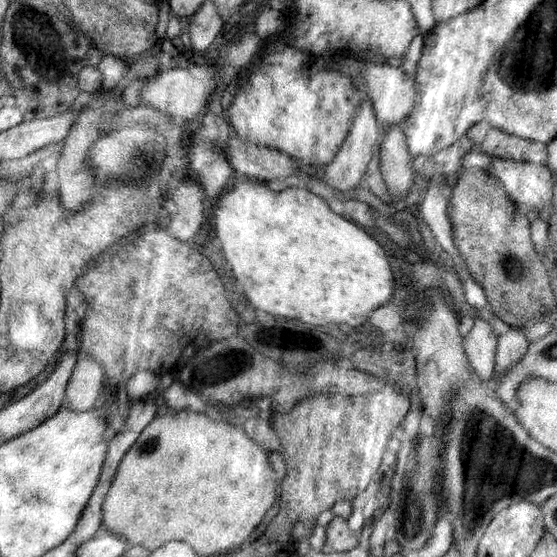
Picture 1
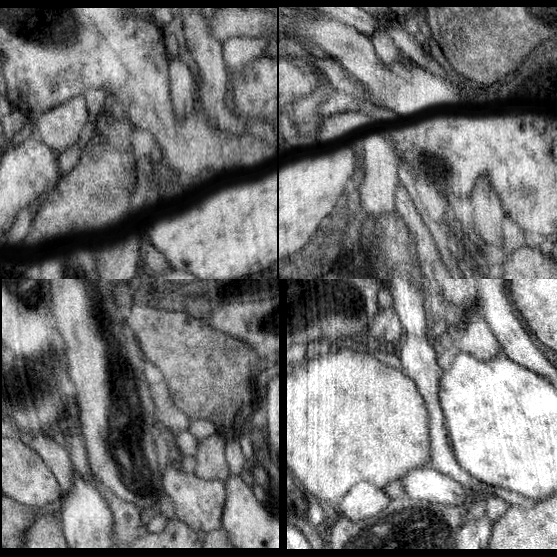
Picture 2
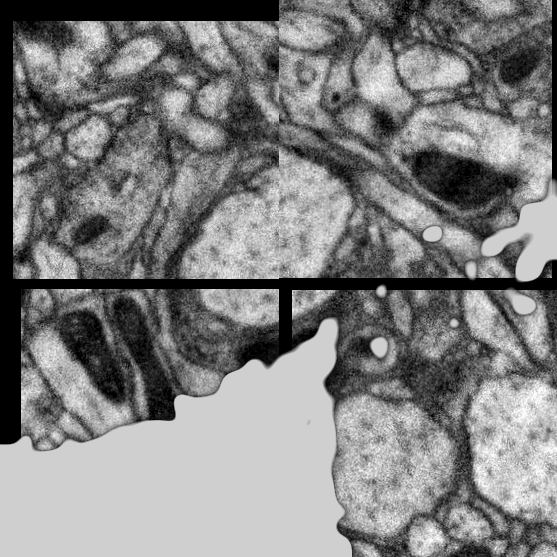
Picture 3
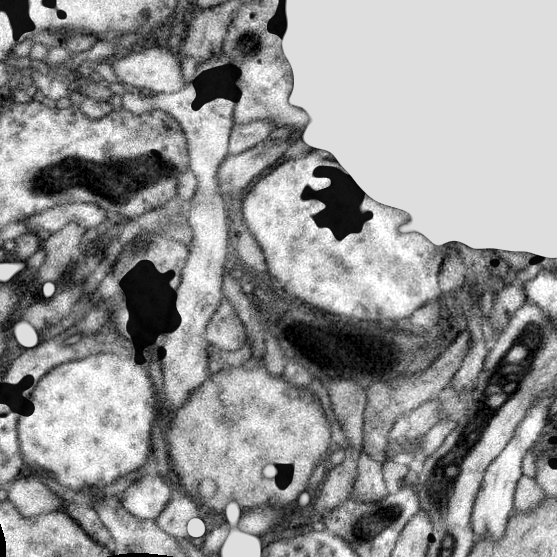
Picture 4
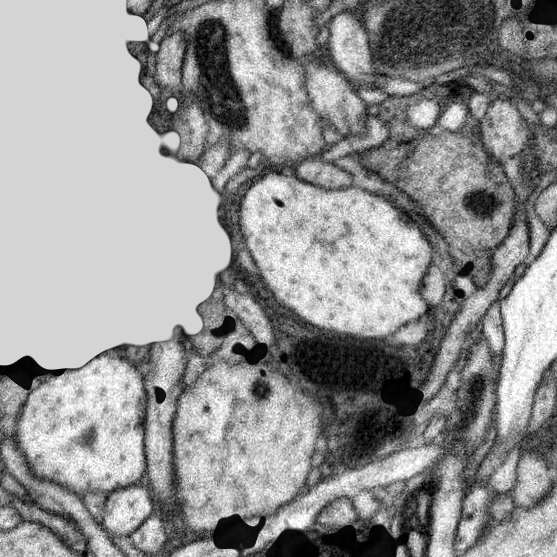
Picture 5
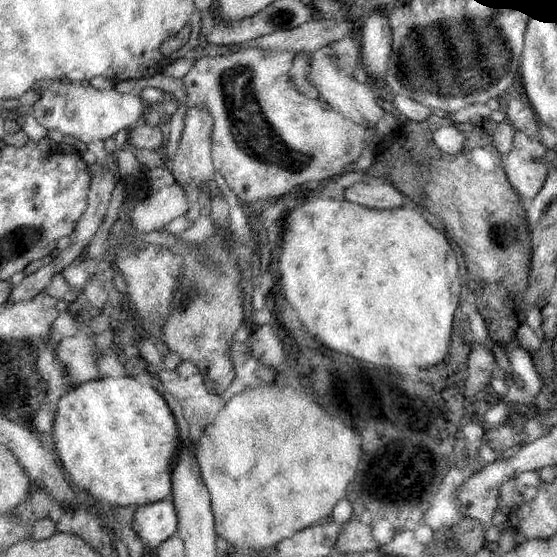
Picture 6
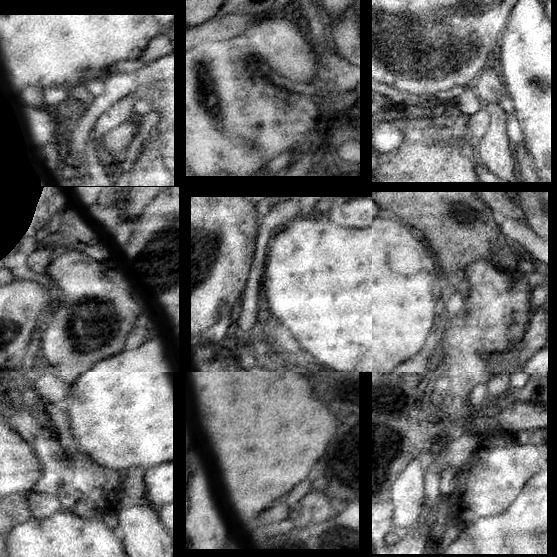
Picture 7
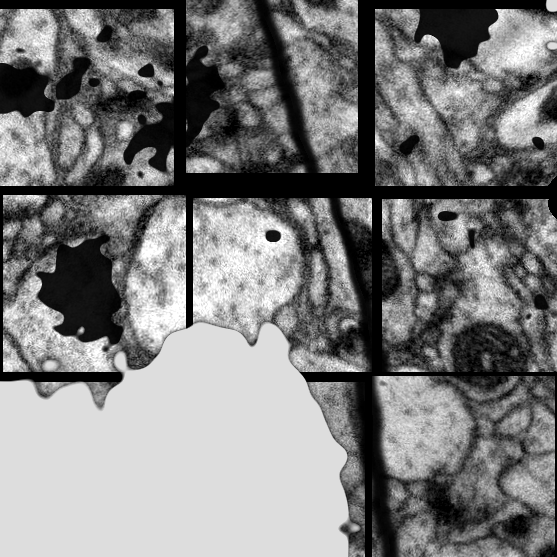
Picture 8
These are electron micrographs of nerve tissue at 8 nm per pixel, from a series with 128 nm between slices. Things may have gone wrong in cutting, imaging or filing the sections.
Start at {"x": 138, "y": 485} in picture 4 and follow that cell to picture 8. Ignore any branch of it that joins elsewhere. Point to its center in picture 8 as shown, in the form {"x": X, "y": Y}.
{"x": 402, "y": 424}

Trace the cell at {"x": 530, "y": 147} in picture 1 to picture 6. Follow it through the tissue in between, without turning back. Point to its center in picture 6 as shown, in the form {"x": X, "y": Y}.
{"x": 525, "y": 165}

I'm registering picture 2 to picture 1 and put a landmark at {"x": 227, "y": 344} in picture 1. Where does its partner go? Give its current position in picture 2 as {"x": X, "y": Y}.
{"x": 337, "y": 282}

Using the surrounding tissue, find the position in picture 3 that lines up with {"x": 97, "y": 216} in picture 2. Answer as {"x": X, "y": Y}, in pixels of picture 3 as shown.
{"x": 119, "y": 204}

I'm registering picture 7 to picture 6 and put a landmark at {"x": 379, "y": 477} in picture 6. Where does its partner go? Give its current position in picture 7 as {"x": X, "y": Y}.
{"x": 336, "y": 456}

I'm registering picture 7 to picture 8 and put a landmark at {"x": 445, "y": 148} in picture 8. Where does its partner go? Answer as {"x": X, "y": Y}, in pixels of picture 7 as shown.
{"x": 77, "y": 152}

